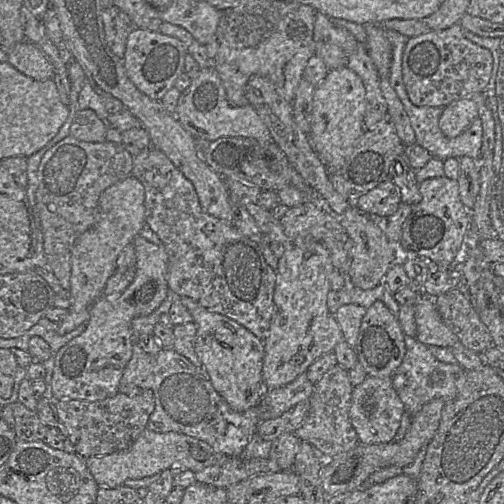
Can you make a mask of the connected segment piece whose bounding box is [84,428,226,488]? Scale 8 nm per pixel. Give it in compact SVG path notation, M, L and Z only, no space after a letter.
M145 429L126 449L104 456L85 458L85 464L99 487L115 488L127 479L143 478L160 474L172 465L198 472L216 464L226 455L218 453L204 441L177 432L157 433Z

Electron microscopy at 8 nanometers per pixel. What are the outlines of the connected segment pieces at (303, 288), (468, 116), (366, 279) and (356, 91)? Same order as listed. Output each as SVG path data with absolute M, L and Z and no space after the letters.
M290 242L284 246L276 268L273 295L273 315L268 337L264 343L262 380L265 389L282 387L322 355L334 350L344 340L343 332L327 307L333 263L321 242Z
M483 93L456 100L444 107L439 118L439 128L446 137L455 138L480 117L486 106L486 97Z
M350 206L338 219L353 242L350 250L351 265L346 275L356 287L364 290L376 287L384 281L385 274L392 265L407 261L407 253L401 243L388 240L382 220L364 214L354 206Z
M347 66L329 70L325 79L315 87L308 139L325 166L333 187L346 198L350 194L350 184L343 177L342 169L354 145L364 132L365 111L366 90L363 81Z

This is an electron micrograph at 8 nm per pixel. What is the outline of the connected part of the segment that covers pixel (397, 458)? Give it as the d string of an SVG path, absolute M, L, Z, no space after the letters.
M442 398L432 399L424 404L413 416L403 439L398 442L391 441L388 443L369 445L358 442L350 451L339 454L331 460L324 461L321 470L321 482L325 495L331 497L336 494L350 494L354 490L364 487L364 482L368 477L379 469L388 466L404 468L410 465L417 453L426 447L435 435L445 404L446 402Z

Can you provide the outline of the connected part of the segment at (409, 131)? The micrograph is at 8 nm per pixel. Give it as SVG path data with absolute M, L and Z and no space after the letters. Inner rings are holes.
M380 78L380 88L401 141L405 146L415 145L416 136L410 119L397 93L390 85L389 78Z

